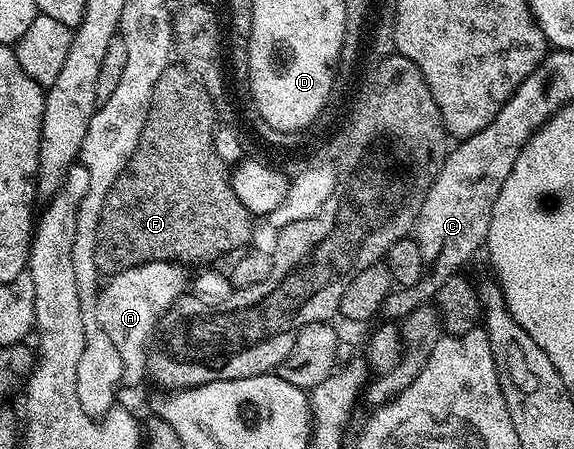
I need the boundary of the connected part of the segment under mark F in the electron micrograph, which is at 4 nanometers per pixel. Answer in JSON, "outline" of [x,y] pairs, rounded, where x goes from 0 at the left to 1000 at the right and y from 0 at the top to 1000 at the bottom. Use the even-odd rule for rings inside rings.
{"outline":[[[296,145],[286,156],[282,171],[275,171],[275,180],[268,189],[265,223],[260,227],[258,258],[253,261],[246,310],[240,314],[239,330],[233,332],[225,363],[218,367],[216,381],[199,403],[197,416],[185,434],[183,457],[178,461],[176,492],[171,497],[169,514],[169,552],[164,555],[164,575],[169,581],[176,615],[193,617],[228,595],[239,595],[249,586],[282,581],[284,577],[305,581],[315,590],[348,586],[354,577],[369,577],[375,568],[394,566],[395,559],[416,561],[425,550],[422,548],[423,541],[439,523],[443,483],[429,465],[429,457],[422,457],[422,448],[415,448],[415,439],[408,439],[399,374],[375,336],[375,287],[380,281],[376,249],[380,249],[378,241],[369,229],[359,198],[321,145]]]}

